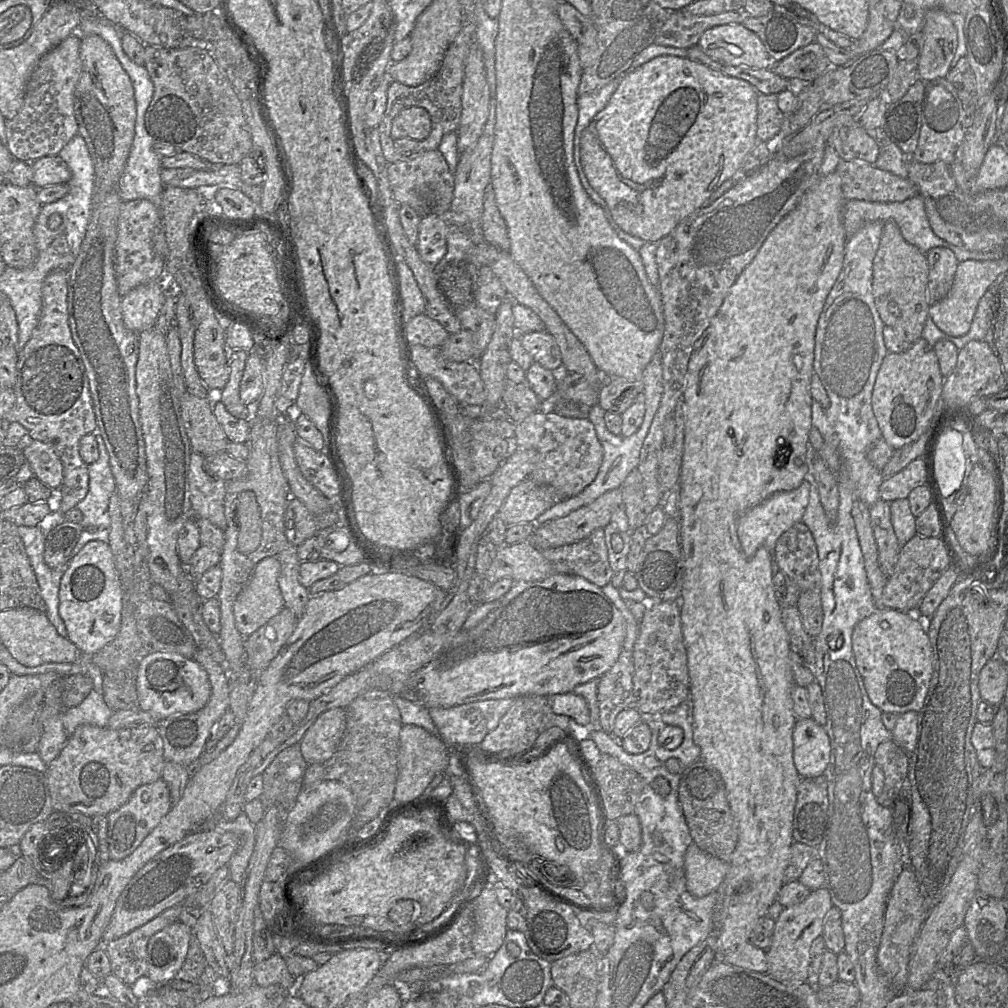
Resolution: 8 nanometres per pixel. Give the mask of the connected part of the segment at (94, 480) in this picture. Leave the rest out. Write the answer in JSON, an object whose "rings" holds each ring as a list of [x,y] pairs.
{"rings":[[[98,431],[94,434],[98,443],[99,457],[88,465],[88,492],[75,507],[83,514],[82,532],[71,553],[71,558],[90,541],[99,540],[109,543],[111,521],[108,507],[110,498],[116,490],[116,482],[104,439]]]}

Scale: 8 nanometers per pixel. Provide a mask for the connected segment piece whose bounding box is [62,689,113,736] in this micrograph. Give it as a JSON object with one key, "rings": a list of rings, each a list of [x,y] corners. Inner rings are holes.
{"rings":[[[91,690],[87,698],[78,706],[63,709],[62,721],[68,736],[83,724],[106,727],[113,711],[108,707],[101,693]]]}

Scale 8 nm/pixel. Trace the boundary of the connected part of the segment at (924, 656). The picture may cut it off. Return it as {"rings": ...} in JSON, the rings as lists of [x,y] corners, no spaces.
{"rings":[[[877,608],[856,624],[852,633],[852,650],[869,699],[878,709],[895,714],[921,710],[933,674],[933,652],[923,619],[915,613]]]}

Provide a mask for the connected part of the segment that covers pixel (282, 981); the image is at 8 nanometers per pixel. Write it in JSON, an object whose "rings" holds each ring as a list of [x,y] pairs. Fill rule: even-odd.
{"rings":[[[278,953],[254,964],[253,979],[255,984],[262,987],[277,984],[288,990],[297,988],[297,979],[289,972],[285,959]]]}

